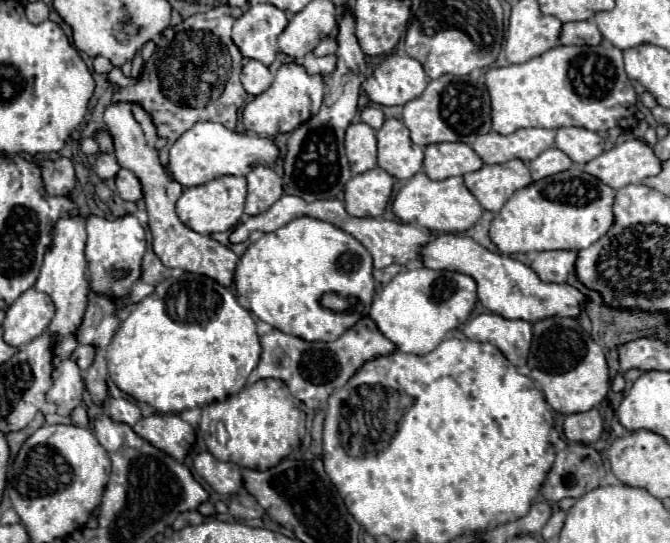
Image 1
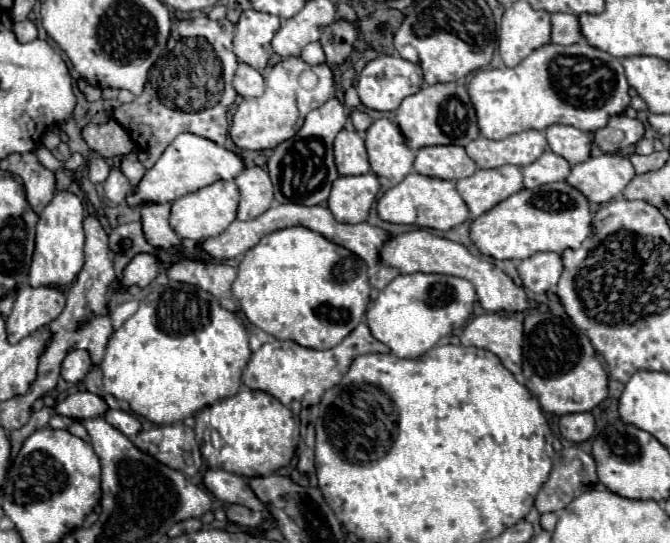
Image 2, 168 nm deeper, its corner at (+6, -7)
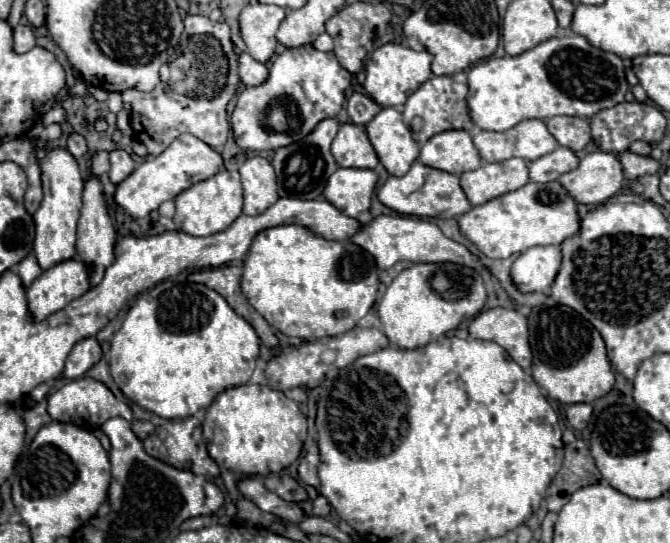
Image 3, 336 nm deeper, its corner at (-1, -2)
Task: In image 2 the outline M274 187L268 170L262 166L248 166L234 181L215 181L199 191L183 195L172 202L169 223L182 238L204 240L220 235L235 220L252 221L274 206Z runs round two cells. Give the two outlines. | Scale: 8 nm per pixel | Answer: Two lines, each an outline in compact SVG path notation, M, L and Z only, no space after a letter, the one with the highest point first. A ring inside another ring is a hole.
M248 166L234 183L240 193L236 220L252 221L274 206L274 187L265 167Z
M215 181L199 191L175 199L171 205L169 223L182 240L202 241L209 237L215 237L223 233L236 220L239 201L240 193L234 181Z

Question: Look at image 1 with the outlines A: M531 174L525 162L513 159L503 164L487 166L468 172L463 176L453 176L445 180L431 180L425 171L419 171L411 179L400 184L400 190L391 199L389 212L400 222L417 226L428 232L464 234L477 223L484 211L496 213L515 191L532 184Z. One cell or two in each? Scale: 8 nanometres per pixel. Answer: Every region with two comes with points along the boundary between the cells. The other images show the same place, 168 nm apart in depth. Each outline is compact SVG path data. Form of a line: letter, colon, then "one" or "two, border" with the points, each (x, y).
A: two, border (464, 182), (468, 191), (484, 210)

